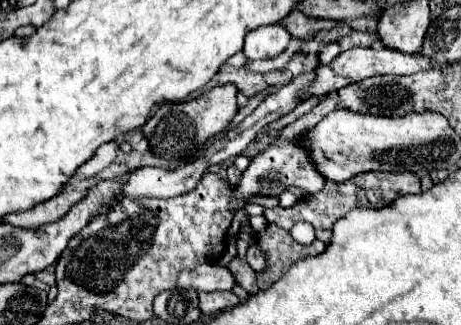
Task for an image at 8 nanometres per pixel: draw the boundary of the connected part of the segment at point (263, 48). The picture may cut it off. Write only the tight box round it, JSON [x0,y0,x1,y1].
[243,24,291,60]

